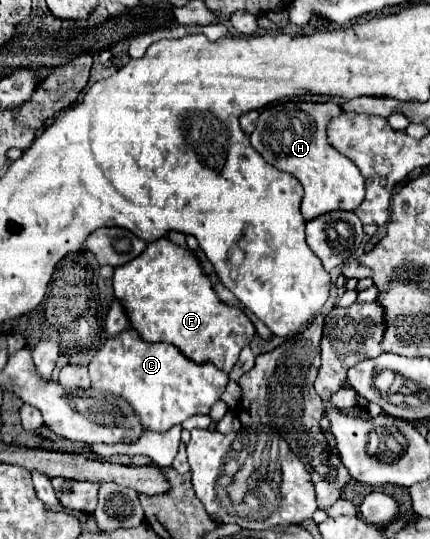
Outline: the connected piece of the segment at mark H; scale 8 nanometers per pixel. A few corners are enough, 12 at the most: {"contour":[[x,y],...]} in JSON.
{"contour":[[278,102],[252,148],[304,186],[304,220],[354,210],[364,178],[336,152],[334,102]]}

